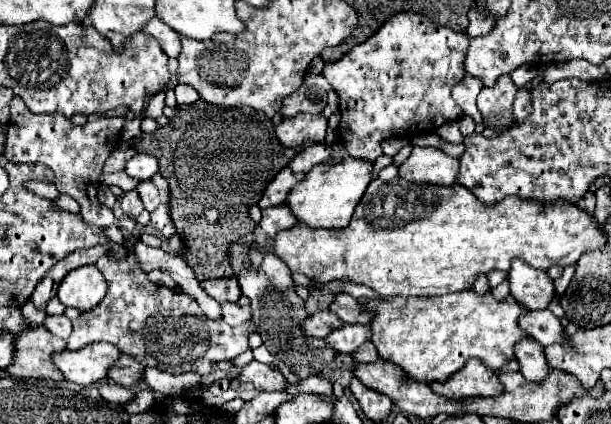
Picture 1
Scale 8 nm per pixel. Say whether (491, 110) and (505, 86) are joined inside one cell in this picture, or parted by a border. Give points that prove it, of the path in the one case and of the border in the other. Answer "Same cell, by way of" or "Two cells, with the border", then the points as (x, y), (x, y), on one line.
Same cell, by way of (511, 92)

